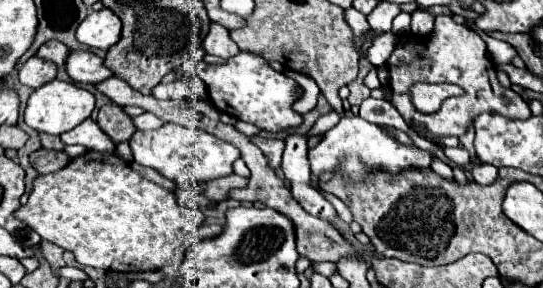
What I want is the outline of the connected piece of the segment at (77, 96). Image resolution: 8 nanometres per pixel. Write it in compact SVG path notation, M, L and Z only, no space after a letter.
M53 80L49 84L43 84L41 88L37 88L25 108L25 124L37 132L45 132L45 134L63 134L73 130L77 124L81 124L83 120L87 120L91 116L95 108L95 96L71 82L61 82L61 80Z

